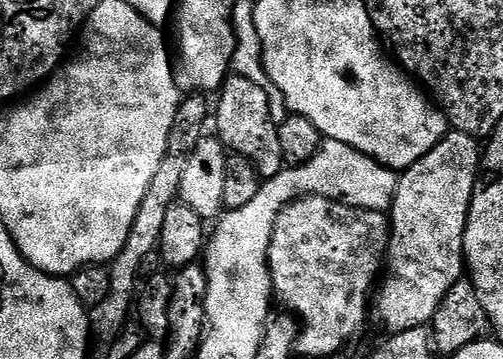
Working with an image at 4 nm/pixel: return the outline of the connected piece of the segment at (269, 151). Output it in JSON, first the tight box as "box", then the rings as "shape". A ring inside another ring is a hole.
{"box":[214,75,286,179],"shape":[[[230,75],[222,85],[218,110],[214,112],[216,134],[235,155],[245,157],[257,170],[261,179],[270,179],[286,167],[281,149],[279,121],[272,114],[272,102],[265,85],[243,76]]]}

